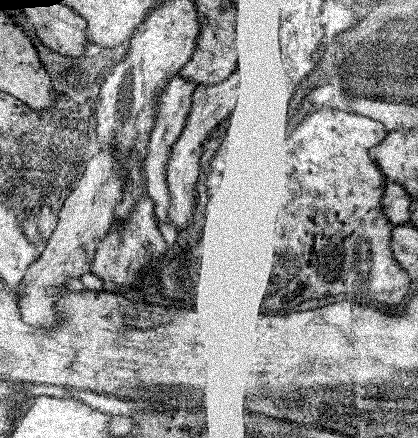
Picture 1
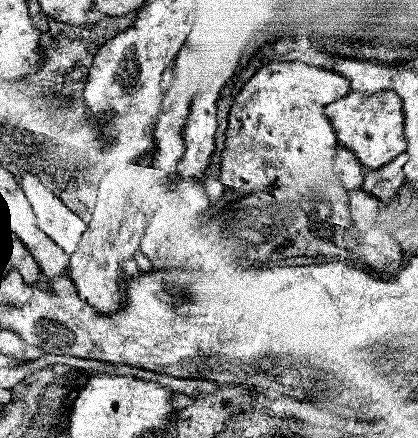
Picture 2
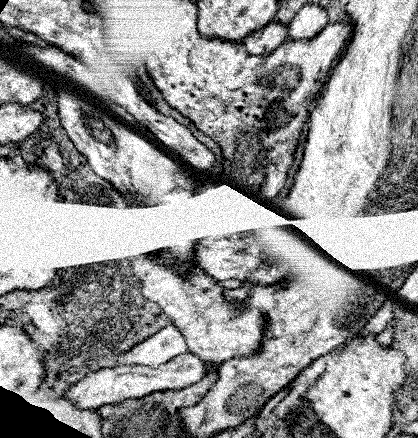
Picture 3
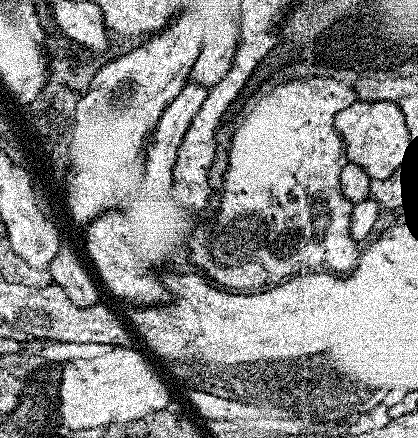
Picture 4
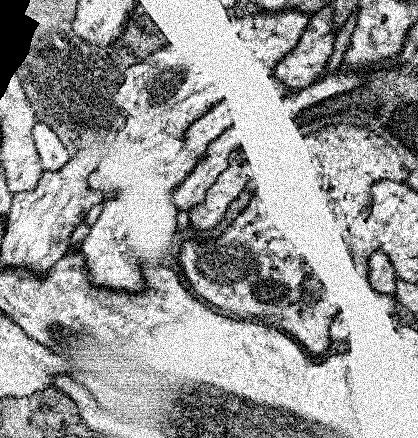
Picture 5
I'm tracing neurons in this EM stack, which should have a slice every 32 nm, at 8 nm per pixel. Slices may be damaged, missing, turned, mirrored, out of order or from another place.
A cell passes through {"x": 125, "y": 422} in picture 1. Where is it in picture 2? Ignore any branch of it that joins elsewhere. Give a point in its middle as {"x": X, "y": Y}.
{"x": 180, "y": 401}

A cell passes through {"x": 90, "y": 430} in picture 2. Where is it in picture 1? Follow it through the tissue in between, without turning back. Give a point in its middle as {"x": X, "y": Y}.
{"x": 53, "y": 436}

